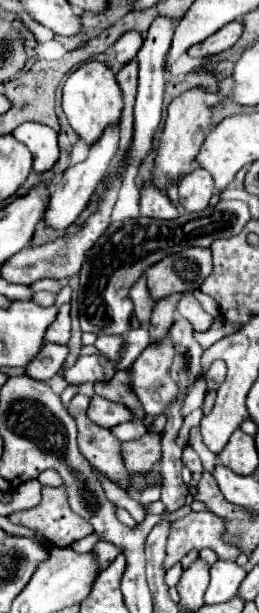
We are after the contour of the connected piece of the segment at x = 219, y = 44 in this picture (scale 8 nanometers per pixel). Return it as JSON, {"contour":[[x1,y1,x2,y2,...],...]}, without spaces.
{"contour":[[231,21,231,25,225,25,223,29,219,29,219,33,213,33,211,37,207,37,207,41,193,45,187,53,191,57,201,57,201,59,209,57,209,55,217,55,217,53,233,47,241,35,243,35,243,23]]}

